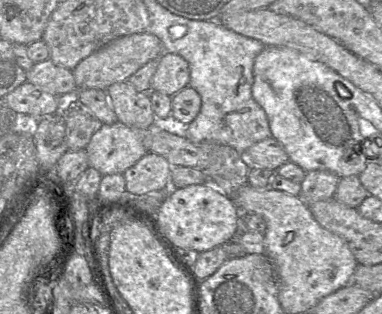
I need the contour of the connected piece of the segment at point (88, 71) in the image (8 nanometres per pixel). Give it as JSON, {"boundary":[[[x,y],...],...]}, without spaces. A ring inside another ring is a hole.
{"boundary":[[[148,32],[115,38],[82,60],[72,70],[76,89],[96,88],[106,90],[114,83],[126,81],[149,61],[159,59],[164,52],[161,41]]]}

